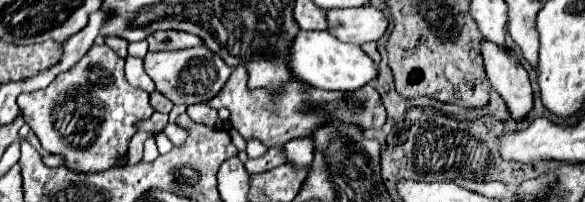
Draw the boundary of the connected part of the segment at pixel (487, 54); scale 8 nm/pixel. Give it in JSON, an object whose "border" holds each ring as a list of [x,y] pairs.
{"border":[[[481,41],[481,57],[485,63],[487,81],[505,99],[509,113],[515,119],[523,119],[533,107],[533,91],[529,85],[529,75],[517,55],[513,55],[505,45]]]}

